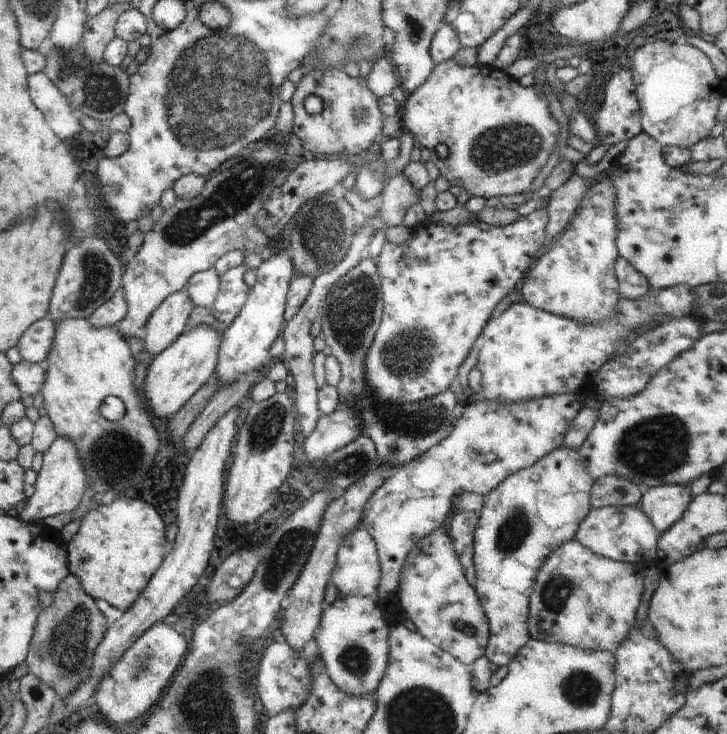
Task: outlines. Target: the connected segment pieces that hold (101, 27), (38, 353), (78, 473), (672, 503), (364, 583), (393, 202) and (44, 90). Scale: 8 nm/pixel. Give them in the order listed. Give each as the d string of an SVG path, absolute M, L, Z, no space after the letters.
M131 2L107 6L100 14L89 17L84 25L82 50L86 58L94 64L103 61L103 52L107 44L116 38L116 22L122 12L133 8Z
M51 318L40 319L26 329L17 344L23 360L32 363L46 360L54 344L54 321Z
M56 436L50 448L43 452L43 460L38 463L37 471L34 494L27 498L26 506L18 510L17 519L28 524L40 524L47 516L58 516L66 512L72 514L78 508L87 487L86 472L80 464L80 456L74 444L68 438Z
M662 484L649 488L638 504L659 534L684 516L691 503L688 486L682 484Z
M362 527L346 534L342 546L336 554L336 568L330 576L330 582L339 589L340 595L366 597L377 600L379 584L381 583L381 566L377 546L370 533Z
M402 172L392 178L387 178L384 190L379 194L381 224L386 228L402 226L406 212L411 206L420 202L420 192L420 190L414 190L414 186L408 183Z
M42 73L27 76L28 90L34 106L42 111L48 126L61 140L78 136L84 128L80 124L80 112L70 106L70 100L63 91Z

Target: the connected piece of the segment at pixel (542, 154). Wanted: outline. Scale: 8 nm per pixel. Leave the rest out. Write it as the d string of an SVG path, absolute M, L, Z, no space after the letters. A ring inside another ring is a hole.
M452 59L435 64L426 82L406 95L406 103L399 115L403 130L412 134L417 146L428 148L430 160L451 186L460 186L471 197L482 197L486 201L497 196L522 194L532 188L536 176L556 150L560 134L559 123L550 113L548 97L539 84L524 87L522 82L509 77L502 69L482 65L463 67ZM438 144L447 146L447 158L436 154Z

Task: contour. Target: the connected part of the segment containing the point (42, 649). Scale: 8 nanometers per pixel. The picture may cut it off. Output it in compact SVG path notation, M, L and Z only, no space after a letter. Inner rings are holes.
M72 573L58 584L53 602L39 615L25 661L29 674L38 676L54 688L58 702L70 696L90 676L96 647L104 638L106 617L94 599L82 590L80 580Z

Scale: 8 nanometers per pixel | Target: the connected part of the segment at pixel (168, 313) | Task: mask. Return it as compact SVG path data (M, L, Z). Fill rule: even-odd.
M183 290L171 294L150 315L142 332L146 350L150 356L158 356L186 330L195 304Z

